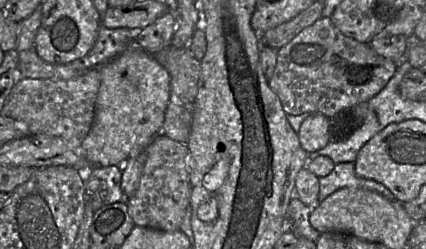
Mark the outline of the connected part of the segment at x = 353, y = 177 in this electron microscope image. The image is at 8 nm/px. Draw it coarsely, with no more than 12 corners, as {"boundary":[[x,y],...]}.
{"boundary":[[354,163],[335,164],[319,178],[319,203],[356,188],[394,200],[383,184],[356,175]]}

